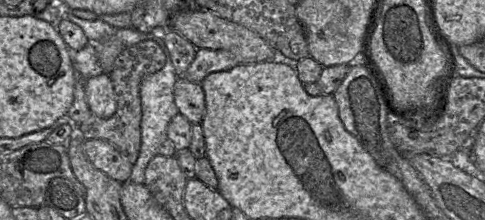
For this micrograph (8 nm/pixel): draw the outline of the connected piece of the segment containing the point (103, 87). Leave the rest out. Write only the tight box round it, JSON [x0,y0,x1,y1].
[84,73,117,118]

